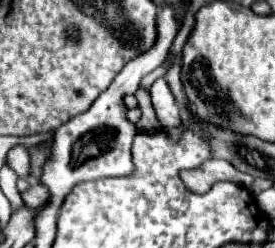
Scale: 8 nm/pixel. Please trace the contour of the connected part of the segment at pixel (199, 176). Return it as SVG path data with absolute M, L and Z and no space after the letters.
M209 159L197 169L185 169L181 171L181 179L185 185L189 185L191 191L209 191L217 181L233 181L245 189L249 189L253 183L251 175L237 171L229 161L221 159Z

